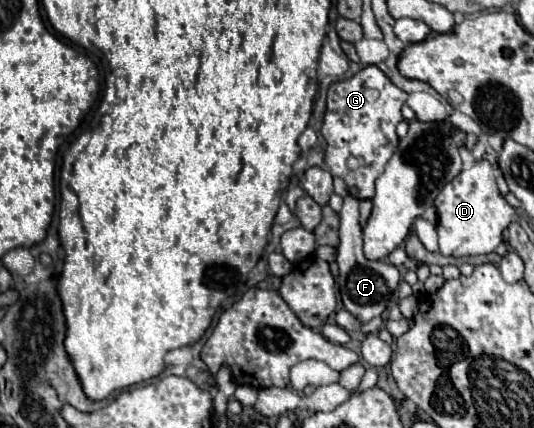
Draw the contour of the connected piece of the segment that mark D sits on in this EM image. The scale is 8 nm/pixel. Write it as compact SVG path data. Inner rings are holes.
M479 161L451 179L437 195L435 207L439 213L439 251L441 255L449 257L493 253L495 247L503 241L501 235L507 223L517 221L517 211L501 197L497 189L493 167L489 165L489 161Z

